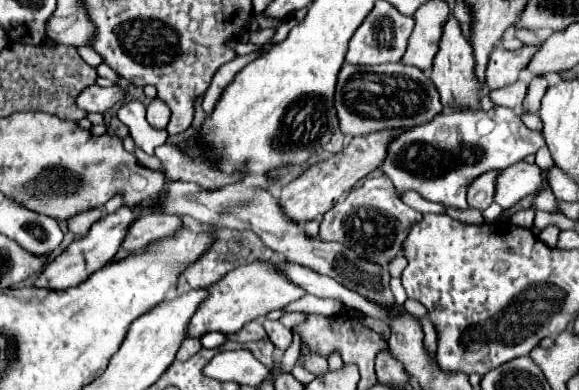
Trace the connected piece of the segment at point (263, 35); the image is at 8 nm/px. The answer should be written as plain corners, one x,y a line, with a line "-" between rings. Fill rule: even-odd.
260,29
257,32
250,32
249,43
257,45
269,44
273,34
274,29

